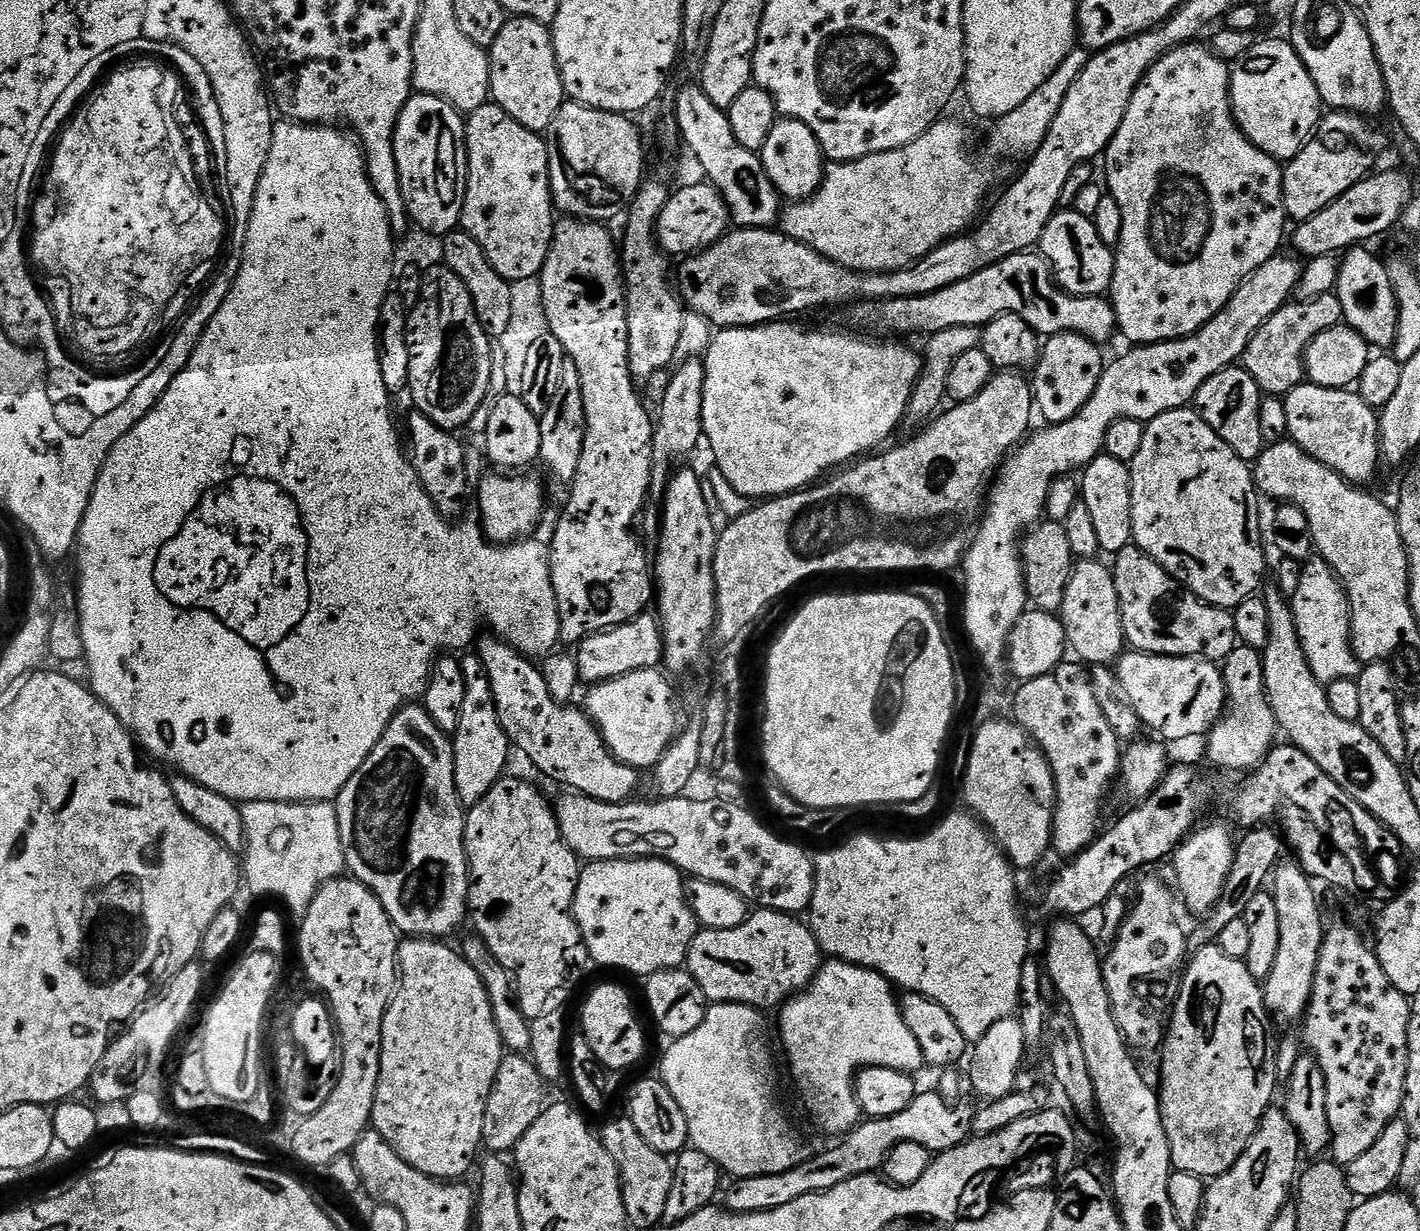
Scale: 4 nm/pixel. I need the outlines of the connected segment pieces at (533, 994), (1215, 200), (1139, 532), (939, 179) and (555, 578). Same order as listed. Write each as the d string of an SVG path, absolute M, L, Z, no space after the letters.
M511 774L505 775L490 790L490 794L486 794L486 798L482 798L482 802L471 805L467 809L464 818L464 849L468 855L468 874L470 883L468 886L468 911L470 913L470 924L474 927L475 935L480 936L486 942L486 946L490 946L490 950L494 954L494 958L498 958L498 962L502 962L502 966L512 974L514 987L516 990L516 1000L520 1004L522 1014L526 1017L533 1018L542 1015L549 1007L548 999L555 992L563 990L567 984L572 984L584 972L584 967L590 964L588 948L584 945L584 939L580 933L580 927L576 925L576 918L572 914L572 903L576 897L576 883L580 881L582 871L582 861L580 857L575 856L570 850L570 846L562 838L560 833L560 822L556 818L553 805L544 801L544 796L532 784L527 784L524 780L515 780Z
M1200 42L1181 44L1180 47L1170 50L1142 78L1142 82L1134 90L1130 98L1130 106L1126 106L1126 118L1122 118L1122 126L1108 143L1108 150L1102 157L1104 168L1108 171L1106 188L1110 195L1118 202L1122 210L1122 234L1118 251L1115 253L1116 269L1110 289L1110 303L1116 312L1116 326L1119 335L1129 340L1129 345L1143 346L1145 344L1161 344L1163 340L1181 340L1198 331L1238 290L1238 286L1262 262L1281 251L1280 243L1285 243L1286 213L1284 211L1284 170L1281 161L1270 154L1258 150L1254 142L1246 138L1246 134L1236 124L1232 113L1232 73L1229 65L1221 60L1211 47L1200 45Z
M1195 407L1170 410L1158 418L1147 421L1142 446L1138 449L1138 454L1132 460L1130 467L1132 469L1132 538L1135 547L1142 549L1150 558L1154 558L1154 562L1161 564L1178 583L1184 585L1189 592L1193 592L1198 599L1213 604L1216 608L1234 610L1246 598L1255 596L1261 591L1260 579L1264 576L1264 548L1260 545L1260 512L1256 509L1258 489L1253 469L1249 461L1238 458L1238 454L1234 454L1234 450L1230 450L1230 446L1226 446L1226 442L1222 442L1222 438L1218 438L1218 434L1214 434L1210 426L1206 426L1206 422L1202 422Z
M941 119L932 125L932 128L922 138L910 142L910 146L902 146L898 150L890 150L882 154L870 154L866 158L858 158L850 162L841 164L832 162L827 165L824 173L824 180L820 183L820 188L808 200L801 200L793 203L792 208L783 213L782 231L785 236L794 238L806 246L810 246L818 254L846 266L850 270L859 272L896 272L900 268L910 266L915 260L921 260L929 252L936 249L939 244L946 240L951 240L953 236L967 233L973 227L972 219L980 212L980 207L984 204L984 199L988 196L988 187L992 184L992 176L980 164L968 160L968 136L964 133L964 128L956 120Z
M560 218L555 221L552 230L552 248L544 263L544 269L539 274L542 288L542 302L545 303L546 318L548 319L548 331L552 333L565 348L567 359L578 366L580 385L582 386L582 402L586 410L586 434L582 442L582 458L578 458L578 474L574 478L568 499L563 505L564 513L556 524L556 533L550 539L550 555L552 557L552 586L556 601L558 602L558 618L560 619L560 638L566 645L579 645L585 636L593 632L604 632L607 628L616 628L619 624L630 622L634 617L641 615L644 608L654 600L654 576L650 571L650 556L644 553L640 545L641 537L638 535L638 521L640 512L648 500L648 487L652 477L652 429L654 416L644 409L640 396L636 393L637 381L632 378L630 370L630 346L628 345L628 297L624 287L622 275L622 260L618 255L618 244L612 241L612 236L607 232L603 223L595 220L577 220L575 218Z

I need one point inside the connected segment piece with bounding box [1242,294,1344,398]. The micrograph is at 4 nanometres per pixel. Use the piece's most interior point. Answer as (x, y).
(1275, 358)

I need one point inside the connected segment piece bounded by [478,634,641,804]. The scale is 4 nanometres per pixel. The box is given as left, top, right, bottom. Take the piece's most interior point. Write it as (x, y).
(565, 745)

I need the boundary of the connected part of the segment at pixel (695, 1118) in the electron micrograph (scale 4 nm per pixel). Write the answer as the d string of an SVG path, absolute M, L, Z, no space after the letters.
M712 1004L702 1026L690 1034L673 1039L664 1052L659 1075L674 1094L682 1114L686 1114L691 1147L702 1150L706 1158L714 1158L721 1173L745 1180L762 1174L782 1174L798 1166L806 1158L804 1144L792 1124L784 1120L776 1105L776 1072L772 1069L772 1048L768 1045L765 1013L750 1004Z

